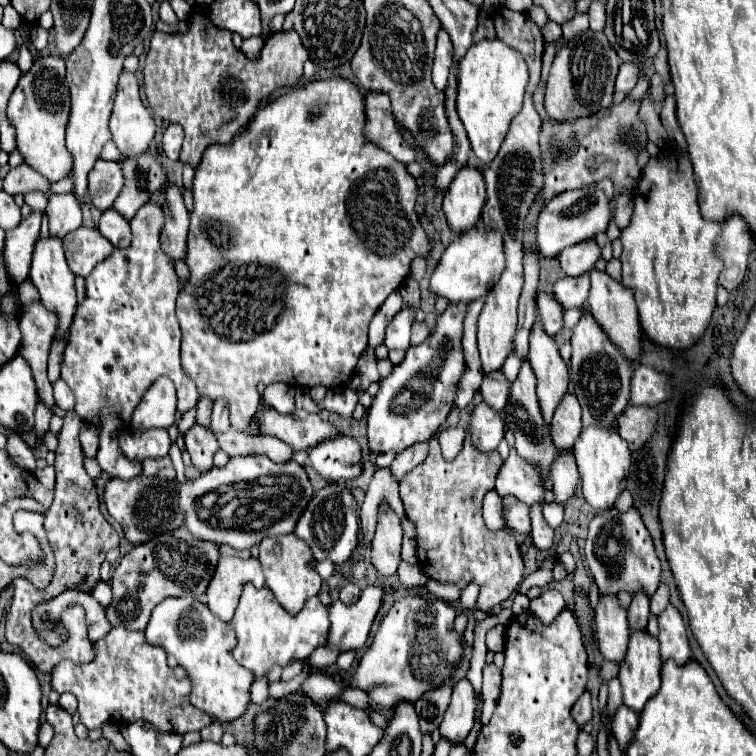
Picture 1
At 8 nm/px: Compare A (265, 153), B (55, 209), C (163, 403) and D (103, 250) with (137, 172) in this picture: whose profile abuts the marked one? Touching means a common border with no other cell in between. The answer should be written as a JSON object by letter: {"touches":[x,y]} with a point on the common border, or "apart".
{"A":"apart","B":"apart","C":"apart","D":"apart"}

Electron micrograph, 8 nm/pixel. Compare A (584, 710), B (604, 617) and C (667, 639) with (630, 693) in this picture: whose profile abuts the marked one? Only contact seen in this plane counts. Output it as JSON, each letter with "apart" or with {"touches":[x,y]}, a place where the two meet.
{"A":"apart","B":{"touches":[625,647]},"C":{"touches":[659,648]}}

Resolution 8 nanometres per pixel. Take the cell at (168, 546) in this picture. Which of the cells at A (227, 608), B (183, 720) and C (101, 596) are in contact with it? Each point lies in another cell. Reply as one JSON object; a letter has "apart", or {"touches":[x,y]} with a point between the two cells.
{"A":{"touches":[212,576]},"B":{"touches":[128,629]},"C":{"touches":[111,594]}}

